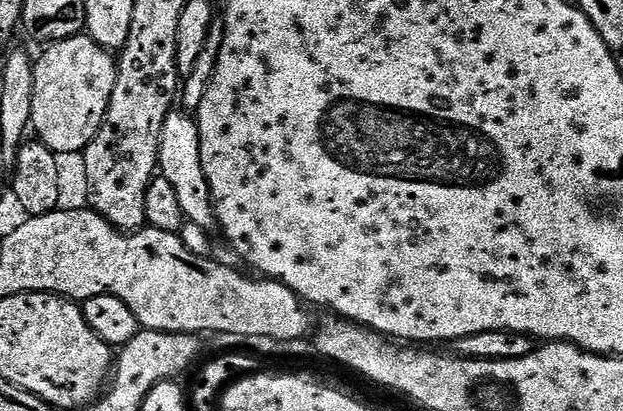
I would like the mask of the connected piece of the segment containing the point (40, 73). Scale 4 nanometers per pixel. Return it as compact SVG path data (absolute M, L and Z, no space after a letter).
M79 34L76 37L70 37L67 40L55 41L54 44L48 46L44 51L41 59L36 60L34 75L34 95L33 95L33 115L31 116L32 130L39 137L38 140L57 155L65 157L67 153L80 154L87 148L89 142L96 137L97 131L103 125L104 116L107 114L109 99L112 97L113 87L116 86L116 75L118 73L118 64L116 58L106 49L101 48L96 41L92 40L86 34Z

